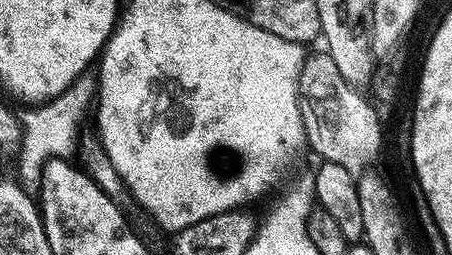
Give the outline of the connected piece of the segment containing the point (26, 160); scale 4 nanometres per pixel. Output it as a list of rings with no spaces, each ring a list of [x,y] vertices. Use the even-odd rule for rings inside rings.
[[[84,76],[68,88],[63,94],[58,94],[50,102],[36,105],[34,108],[20,109],[18,115],[23,123],[23,141],[19,154],[19,166],[31,176],[38,175],[43,169],[43,163],[49,158],[67,158],[74,155],[77,150],[78,132],[75,124],[87,110],[87,105],[92,105],[93,95],[97,90],[94,77]],[[23,149],[23,151],[21,151]]]

